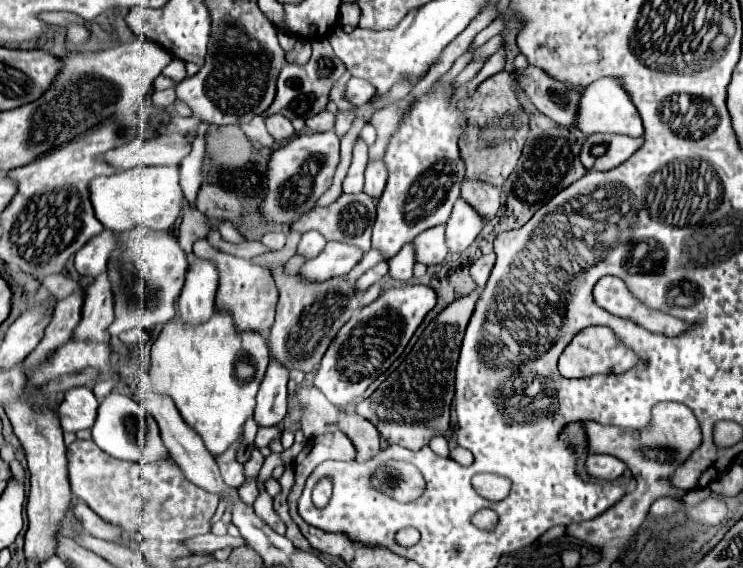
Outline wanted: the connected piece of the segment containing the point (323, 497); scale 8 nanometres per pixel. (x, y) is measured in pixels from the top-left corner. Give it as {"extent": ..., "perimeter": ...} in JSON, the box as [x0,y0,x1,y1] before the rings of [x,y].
{"extent":[312,478,332,508],"perimeter":[[[322,478],[316,484],[314,492],[312,492],[312,502],[316,504],[316,508],[324,508],[328,504],[330,496],[332,496],[332,480],[330,478]]]}

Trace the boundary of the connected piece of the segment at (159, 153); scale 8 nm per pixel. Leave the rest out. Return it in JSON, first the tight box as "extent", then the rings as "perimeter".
{"extent":[104,134,190,172],"perimeter":[[[166,134],[156,136],[152,140],[132,140],[128,144],[122,144],[120,148],[112,148],[112,152],[104,152],[104,162],[112,164],[118,172],[140,168],[140,166],[176,166],[182,162],[182,158],[190,152],[190,138],[186,134]]]}

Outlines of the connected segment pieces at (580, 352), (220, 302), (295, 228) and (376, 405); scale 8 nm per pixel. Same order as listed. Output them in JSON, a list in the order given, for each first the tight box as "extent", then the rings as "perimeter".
[{"extent":[560,326,640,379],"perimeter":[[[588,326],[588,328],[580,330],[578,336],[572,338],[572,342],[564,348],[564,352],[560,356],[560,374],[564,378],[576,379],[594,376],[594,374],[610,374],[610,372],[620,374],[620,372],[630,370],[640,361],[632,350],[628,350],[624,344],[620,344],[620,340],[606,326]]]},{"extent":[194,238,278,334],"perimeter":[[[198,238],[194,242],[194,254],[204,260],[212,260],[220,268],[220,284],[216,294],[216,310],[228,312],[236,324],[238,332],[260,332],[268,334],[268,330],[274,324],[274,310],[278,302],[278,288],[274,284],[274,278],[268,270],[252,264],[250,260],[236,258],[230,254],[224,254],[208,244],[206,238]]]},{"extent":[288,192,376,254],"perimeter":[[[364,192],[360,194],[342,194],[336,202],[330,206],[316,206],[310,212],[306,212],[300,220],[296,220],[288,232],[308,232],[308,230],[318,230],[328,242],[348,242],[356,244],[364,254],[370,250],[370,234],[372,234],[372,224],[376,220],[376,200],[366,196]]]},{"extent":[354,292,478,450],"perimeter":[[[478,292],[464,296],[446,306],[422,332],[410,354],[390,376],[376,388],[376,392],[358,402],[354,412],[370,420],[388,444],[398,444],[408,450],[420,450],[430,444],[434,436],[444,436],[450,428],[450,404],[454,398],[454,370],[458,362],[464,330],[474,312]]]}]

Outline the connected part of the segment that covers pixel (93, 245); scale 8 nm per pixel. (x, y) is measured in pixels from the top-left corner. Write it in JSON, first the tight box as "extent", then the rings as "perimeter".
{"extent":[74,230,118,278],"perimeter":[[[104,230],[100,236],[94,236],[78,254],[74,260],[74,266],[80,276],[90,276],[96,278],[100,272],[106,272],[108,256],[116,248],[118,240],[116,234],[110,230]]]}

